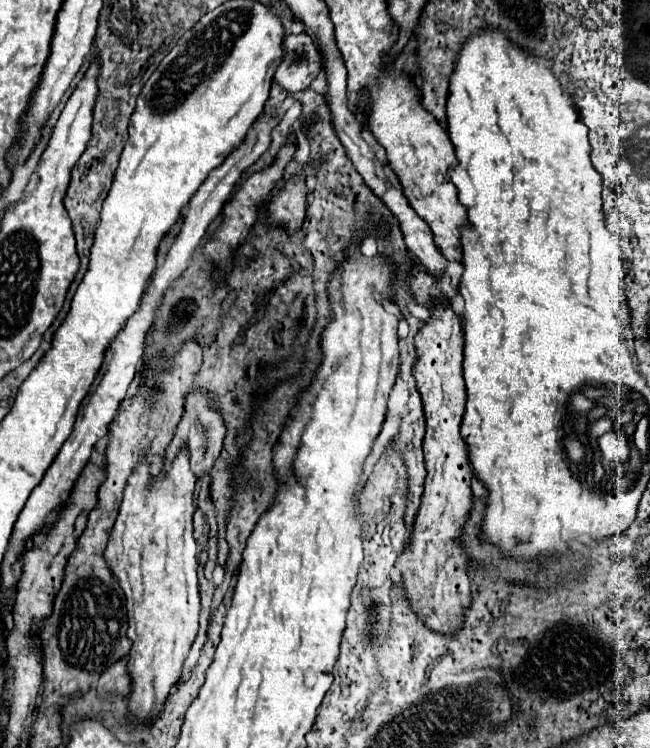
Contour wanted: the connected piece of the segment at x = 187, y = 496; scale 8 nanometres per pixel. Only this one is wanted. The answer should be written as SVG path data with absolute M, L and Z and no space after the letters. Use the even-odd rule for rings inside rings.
M182 448L174 460L170 472L162 480L154 480L148 474L148 462L142 458L138 470L130 476L124 490L124 500L120 506L118 520L110 534L106 562L126 594L128 608L128 638L132 640L128 672L132 676L132 694L130 694L130 716L138 722L144 722L148 716L156 716L170 688L180 680L182 664L188 656L188 650L198 632L198 614L200 614L200 594L198 594L198 562L200 568L206 562L206 534L198 538L198 544L192 536L192 514L194 514L194 490L196 478L188 464L188 450Z

